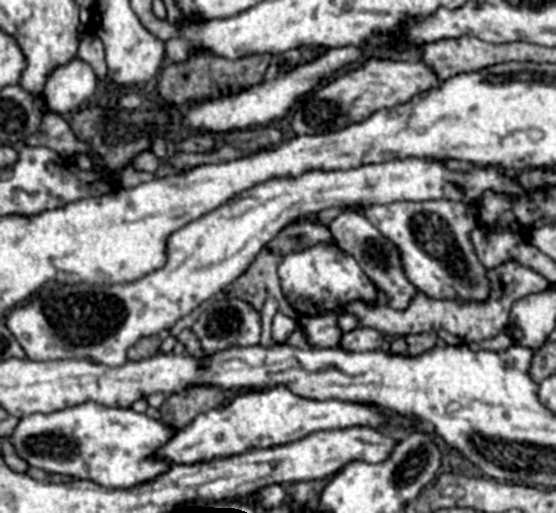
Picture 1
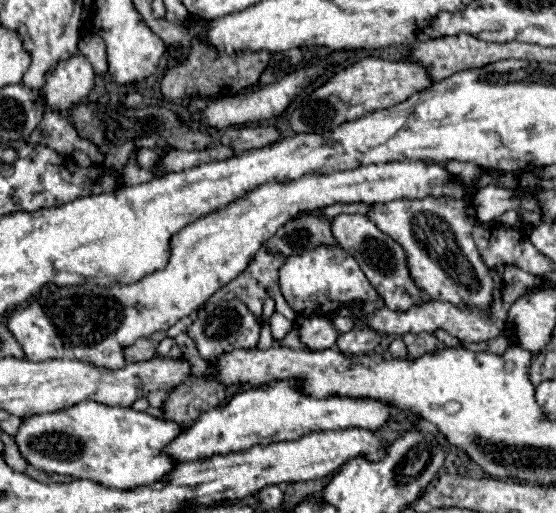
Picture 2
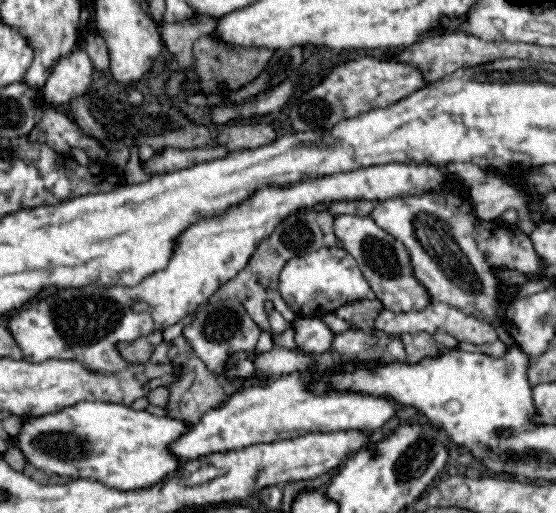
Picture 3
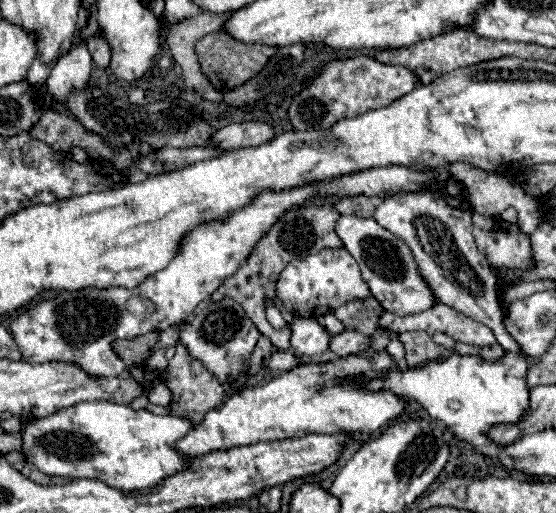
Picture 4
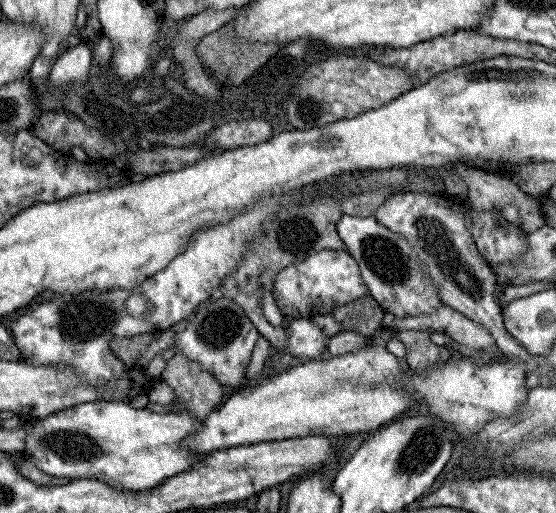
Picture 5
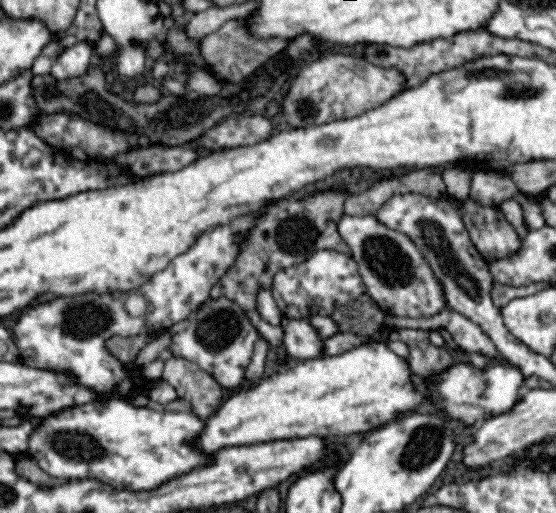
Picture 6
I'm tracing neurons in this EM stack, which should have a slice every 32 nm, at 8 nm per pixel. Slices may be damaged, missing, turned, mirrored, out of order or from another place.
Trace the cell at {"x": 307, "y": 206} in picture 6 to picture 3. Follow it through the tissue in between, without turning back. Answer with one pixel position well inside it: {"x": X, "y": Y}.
{"x": 300, "y": 234}

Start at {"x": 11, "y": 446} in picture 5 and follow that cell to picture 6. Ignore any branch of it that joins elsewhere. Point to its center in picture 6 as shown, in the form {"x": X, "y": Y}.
{"x": 15, "y": 440}

